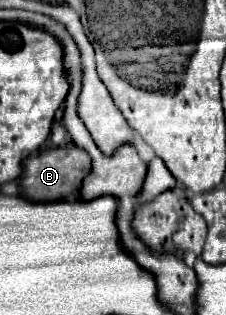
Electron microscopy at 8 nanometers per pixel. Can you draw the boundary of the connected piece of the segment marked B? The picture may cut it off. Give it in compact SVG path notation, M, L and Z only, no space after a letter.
M64 145L64 147L54 147L40 151L38 155L28 157L24 161L24 171L22 171L22 195L32 201L32 203L48 203L48 201L60 201L68 197L70 193L78 191L82 185L82 179L90 173L90 157L84 149L76 145Z

